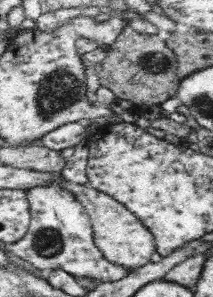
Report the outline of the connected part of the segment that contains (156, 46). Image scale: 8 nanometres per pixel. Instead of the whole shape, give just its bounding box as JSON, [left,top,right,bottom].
[94,26,180,113]

